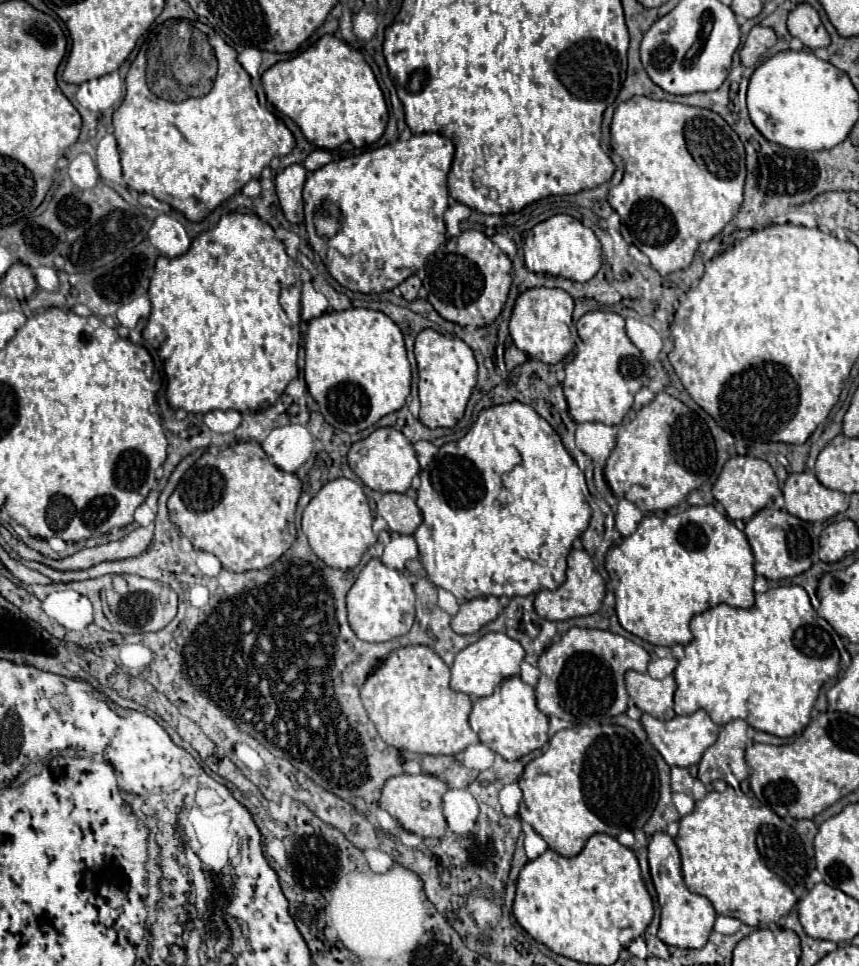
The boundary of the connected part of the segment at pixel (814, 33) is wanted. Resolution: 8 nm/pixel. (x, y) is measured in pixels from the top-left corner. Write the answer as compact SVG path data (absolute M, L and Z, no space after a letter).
M800 3L788 15L788 31L792 37L798 37L804 47L818 49L830 45L830 35L824 29L818 11L810 3Z

